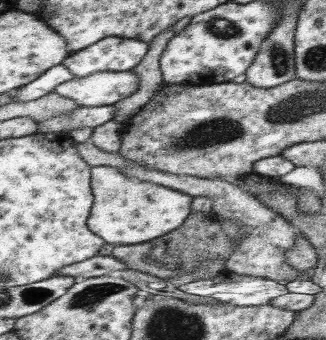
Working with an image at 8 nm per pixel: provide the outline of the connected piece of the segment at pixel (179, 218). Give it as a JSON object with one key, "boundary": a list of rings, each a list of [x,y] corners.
{"boundary":[[[92,167],[92,207],[86,221],[88,230],[115,246],[136,246],[179,229],[192,213],[193,196],[175,188],[132,178],[119,168]]]}

